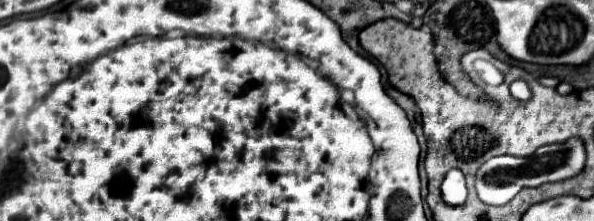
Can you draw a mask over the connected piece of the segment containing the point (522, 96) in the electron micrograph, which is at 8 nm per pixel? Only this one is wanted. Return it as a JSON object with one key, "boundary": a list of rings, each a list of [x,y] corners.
{"boundary":[[[516,80],[510,85],[512,96],[521,101],[528,101],[531,98],[531,91],[523,80]]]}

